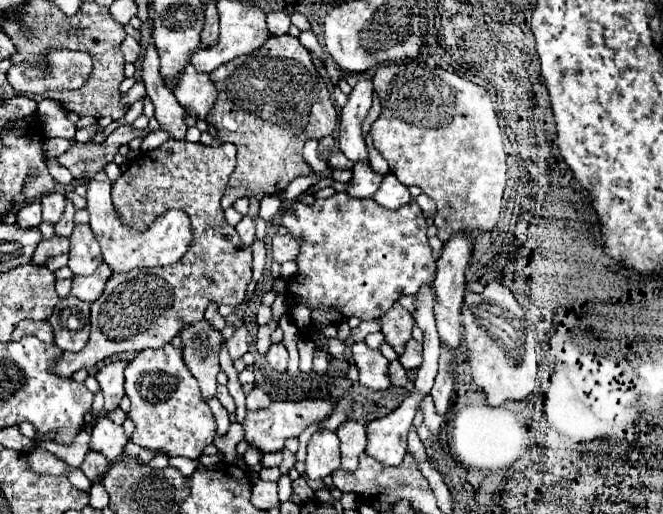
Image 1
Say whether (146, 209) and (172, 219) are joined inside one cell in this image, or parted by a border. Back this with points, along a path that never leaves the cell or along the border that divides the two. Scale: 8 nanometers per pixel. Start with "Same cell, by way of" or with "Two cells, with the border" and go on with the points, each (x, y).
Two cells, with the border (121, 219), (122, 223), (130, 227), (132, 231), (144, 232), (167, 210), (179, 209), (189, 216), (194, 237)

